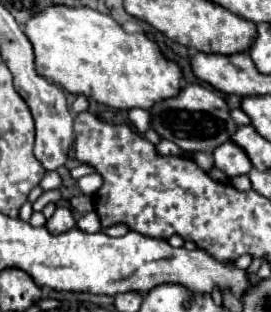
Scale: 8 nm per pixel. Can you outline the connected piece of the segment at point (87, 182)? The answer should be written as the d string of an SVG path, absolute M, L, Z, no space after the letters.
M89 174L89 176L83 176L77 184L79 184L79 188L81 188L83 194L93 196L93 194L99 190L99 186L103 184L103 180L101 180L99 174Z

